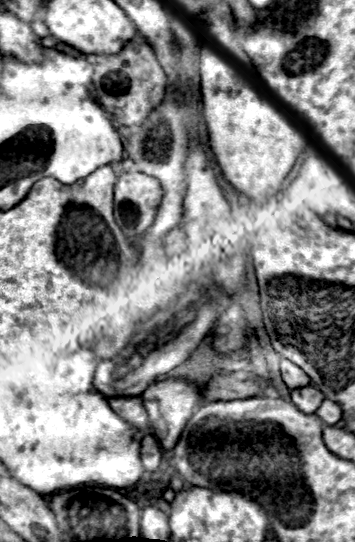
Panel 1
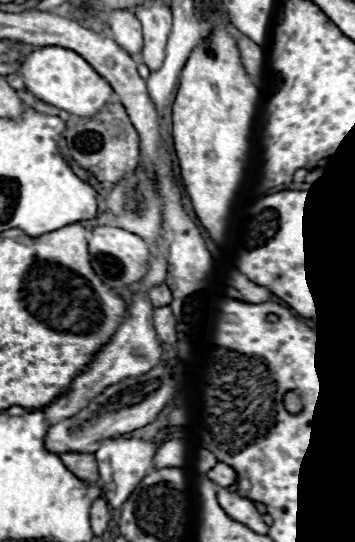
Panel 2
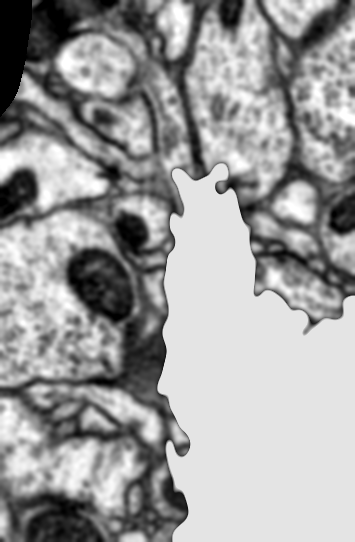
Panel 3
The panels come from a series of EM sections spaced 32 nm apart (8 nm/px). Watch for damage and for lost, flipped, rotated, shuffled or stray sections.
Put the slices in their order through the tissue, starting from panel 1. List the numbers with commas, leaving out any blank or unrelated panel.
1, 2, 3

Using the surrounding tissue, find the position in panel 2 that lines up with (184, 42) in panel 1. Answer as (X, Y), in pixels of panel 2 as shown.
(158, 106)

